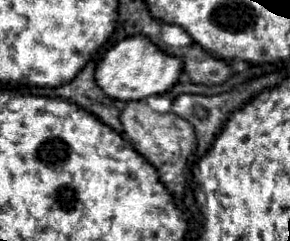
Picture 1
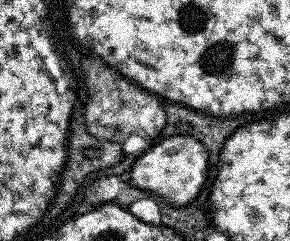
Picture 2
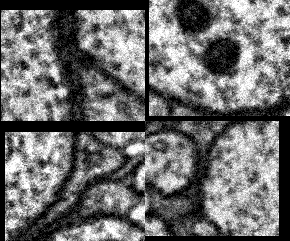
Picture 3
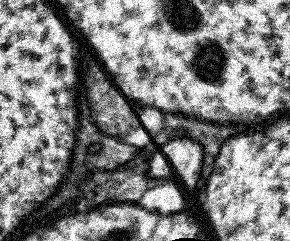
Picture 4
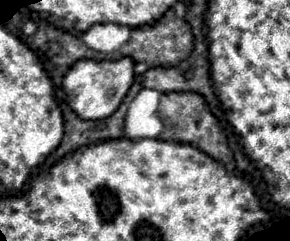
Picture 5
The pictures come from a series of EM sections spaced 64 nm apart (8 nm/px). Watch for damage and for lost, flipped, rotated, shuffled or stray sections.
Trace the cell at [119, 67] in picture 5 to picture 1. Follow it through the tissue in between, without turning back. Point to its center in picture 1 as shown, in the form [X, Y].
[130, 70]

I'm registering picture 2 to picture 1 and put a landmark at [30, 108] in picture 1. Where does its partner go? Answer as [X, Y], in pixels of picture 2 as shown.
[257, 95]

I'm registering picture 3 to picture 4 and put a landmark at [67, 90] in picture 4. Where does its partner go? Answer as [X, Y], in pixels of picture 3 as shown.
[61, 104]

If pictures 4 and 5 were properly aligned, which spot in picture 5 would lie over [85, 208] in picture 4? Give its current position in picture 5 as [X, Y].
[172, 11]

